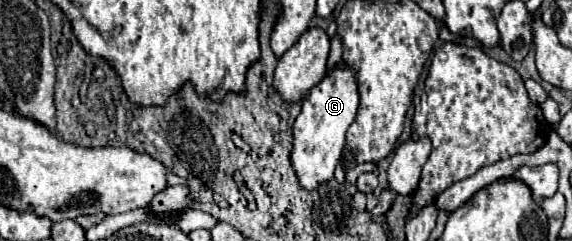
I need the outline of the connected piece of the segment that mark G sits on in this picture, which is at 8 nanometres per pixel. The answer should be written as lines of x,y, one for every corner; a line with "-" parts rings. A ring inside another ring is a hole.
339,61
303,99
303,109
293,123
293,153
291,163
297,171
299,183
305,189
315,189
317,185
333,179
335,167
339,163
341,151
345,147
345,133
355,121
359,107
357,77
355,69
345,61

